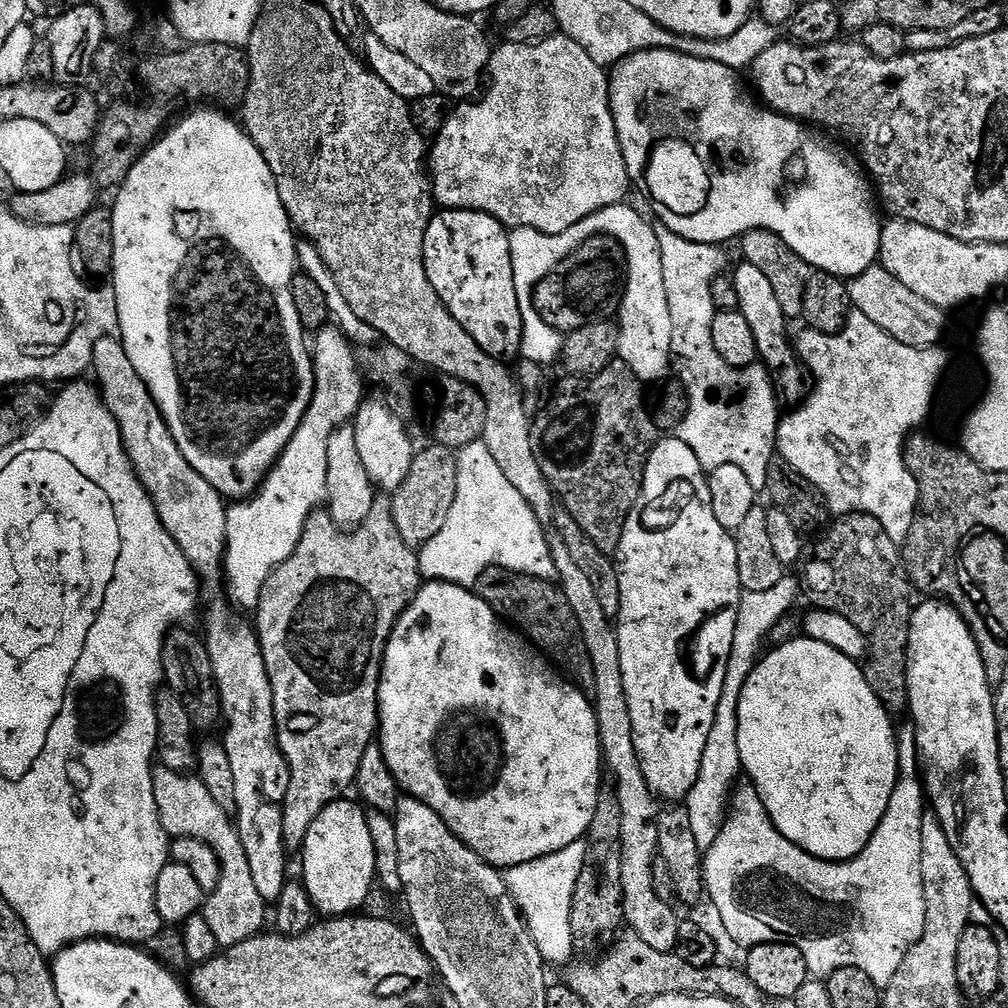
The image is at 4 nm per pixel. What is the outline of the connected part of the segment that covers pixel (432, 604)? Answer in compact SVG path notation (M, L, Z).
M444 580L421 583L416 596L404 608L384 651L384 664L380 668L380 689L376 695L378 705L378 746L396 779L401 793L430 806L442 822L470 850L474 850L485 862L497 870L507 870L534 862L543 856L554 854L570 842L584 840L590 822L594 822L594 810L602 791L602 753L596 721L596 709L589 697L575 684L569 682L515 627L509 626L497 616L471 587L463 584L447 584Z

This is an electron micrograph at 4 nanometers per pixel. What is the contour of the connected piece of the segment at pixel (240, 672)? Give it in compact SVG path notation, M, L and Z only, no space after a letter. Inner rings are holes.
M223 599L221 600L216 600L209 606L204 628L208 631L206 643L210 662L214 666L216 685L220 691L222 720L225 725L228 723L222 743L230 762L230 774L234 778L234 802L236 803L234 823L242 838L242 850L246 850L246 862L250 862L250 875L254 877L254 887L257 888L258 894L262 894L265 902L274 902L282 894L289 873L287 874L288 864L284 861L286 855L284 809L277 801L276 804L272 801L272 796L283 797L288 788L288 763L284 761L284 755L280 753L280 745L276 742L274 702L270 690L270 678L266 674L266 662L260 653L260 637L249 625L247 628L246 625L240 624L235 628L232 625L233 609Z

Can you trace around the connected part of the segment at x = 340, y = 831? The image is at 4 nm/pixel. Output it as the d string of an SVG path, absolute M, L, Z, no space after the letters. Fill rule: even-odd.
M341 798L326 805L322 814L314 818L304 839L304 857L300 860L304 867L302 883L312 899L313 909L324 918L359 913L377 879L375 848L368 826L369 813L355 799L348 799Z

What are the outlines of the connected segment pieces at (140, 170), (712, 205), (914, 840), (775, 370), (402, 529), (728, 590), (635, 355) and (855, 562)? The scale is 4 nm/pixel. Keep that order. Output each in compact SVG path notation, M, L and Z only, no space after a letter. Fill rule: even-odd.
M220 110L212 111L216 112L192 112L182 117L176 125L173 123L129 170L128 176L115 193L116 204L111 205L114 262L110 287L116 291L120 323L118 339L126 350L126 358L130 358L134 370L138 370L138 378L146 382L150 394L160 407L174 442L178 442L178 450L182 450L182 458L186 458L186 462L190 462L190 466L194 466L194 470L198 470L198 474L202 474L202 478L206 478L206 482L210 482L210 486L214 486L214 490L218 490L225 501L239 502L253 495L263 484L264 477L275 466L276 459L290 438L294 438L294 430L298 430L312 401L316 375L312 369L309 345L308 348L304 345L306 333L298 318L298 310L294 310L292 297L292 277L298 272L298 236L292 220L286 214L286 206L282 206L274 174L270 174L266 158L262 158L258 146L254 146L243 127L228 117L231 115Z
M651 48L648 52L636 52L627 56L615 65L610 72L610 95L612 97L612 117L616 123L618 142L622 146L622 158L626 162L628 179L631 187L636 188L644 196L649 196L656 205L652 212L659 223L665 224L674 234L699 244L727 245L727 240L737 238L765 228L767 232L778 234L794 254L798 254L808 263L809 269L817 272L828 272L832 276L851 278L862 274L867 268L877 263L880 255L880 229L882 220L876 217L877 205L874 203L874 188L869 177L862 171L861 165L854 159L851 151L845 150L839 143L831 144L819 136L807 123L791 120L780 112L773 112L767 106L761 106L755 99L744 96L740 89L740 80L733 69L722 66L718 62L710 62L702 58L690 58L681 52L671 52L665 48Z
M901 727L898 732L896 749L900 759L900 779L896 781L894 794L890 794L890 806L886 806L886 814L882 818L882 822L878 822L878 830L874 830L870 842L866 842L866 850L862 850L862 854L858 854L852 860L839 862L835 860L819 860L810 854L806 854L806 850L794 846L794 842L787 840L766 814L766 806L762 806L762 798L758 798L758 790L755 786L751 782L737 783L728 805L728 815L722 830L718 834L718 838L714 838L712 845L706 849L703 861L704 887L707 899L709 901L712 899L712 904L716 907L716 912L720 915L720 920L724 923L725 930L738 943L744 944L743 946L751 946L754 944L765 944L766 942L782 942L783 944L798 946L798 950L802 950L802 958L806 958L806 966L809 973L816 978L827 978L840 967L857 967L880 990L883 990L892 981L894 974L898 974L898 966L902 966L902 958L906 958L906 954L912 949L914 942L918 942L922 938L924 927L926 926L926 898L922 890L922 866L920 865L920 859L922 858L922 818L926 815L926 797L922 783L922 773L918 767L916 730L915 727L907 727L904 729Z
M740 262L740 265L737 266L736 272L733 271L731 273L732 281L734 282L734 290L738 290L738 311L742 314L742 318L746 318L746 323L750 325L750 330L754 334L754 346L756 347L756 355L758 357L759 363L763 364L765 368L768 369L772 374L772 383L779 395L781 397L784 396L786 399L792 403L792 406L799 405L801 401L805 399L806 396L806 388L804 392L804 376L806 380L806 369L793 345L790 343L790 336L788 340L788 324L790 324L789 317L784 315L784 311L782 310L781 304L778 303L778 298L774 298L774 290L770 290L770 282L766 282L766 274L762 274L762 270L758 270L758 266L754 266L753 264L749 264L747 262Z
M438 443L431 447L421 452L419 449L413 455L406 480L390 496L394 526L402 536L402 542L417 550L442 530L456 493L456 456Z
M678 438L657 439L646 462L640 497L628 516L622 542L618 542L618 550L614 553L614 561L620 591L620 615L614 627L618 638L622 686L626 694L626 706L630 710L630 726L634 734L634 750L638 754L642 774L650 786L652 795L664 802L684 802L687 801L690 790L694 790L694 782L698 782L698 770L702 770L702 750L706 750L706 738L710 738L710 726L714 726L718 698L722 698L722 686L726 682L726 666L730 662L730 650L734 646L734 626L738 626L738 606L742 595L738 578L738 550L735 535L727 532L722 522L714 518L705 469L701 468L698 458L694 458L694 450L690 450L686 442Z
M631 203L606 206L582 222L574 222L570 230L562 234L542 234L529 228L513 228L508 233L510 254L514 266L514 290L524 302L532 291L558 266L558 262L571 254L591 236L613 237L624 250L625 290L618 313L619 359L624 360L637 378L644 384L656 384L671 373L673 346L673 322L669 302L666 300L666 284L662 277L662 254L656 237L656 229L647 224L630 206Z
M864 512L841 515L827 525L815 537L812 553L807 553L802 575L802 592L813 609L837 612L842 618L850 618L868 643L868 655L864 677L870 682L874 694L883 702L889 713L904 712L908 707L908 631L914 607L914 589L907 572L902 567L901 549L873 516Z

